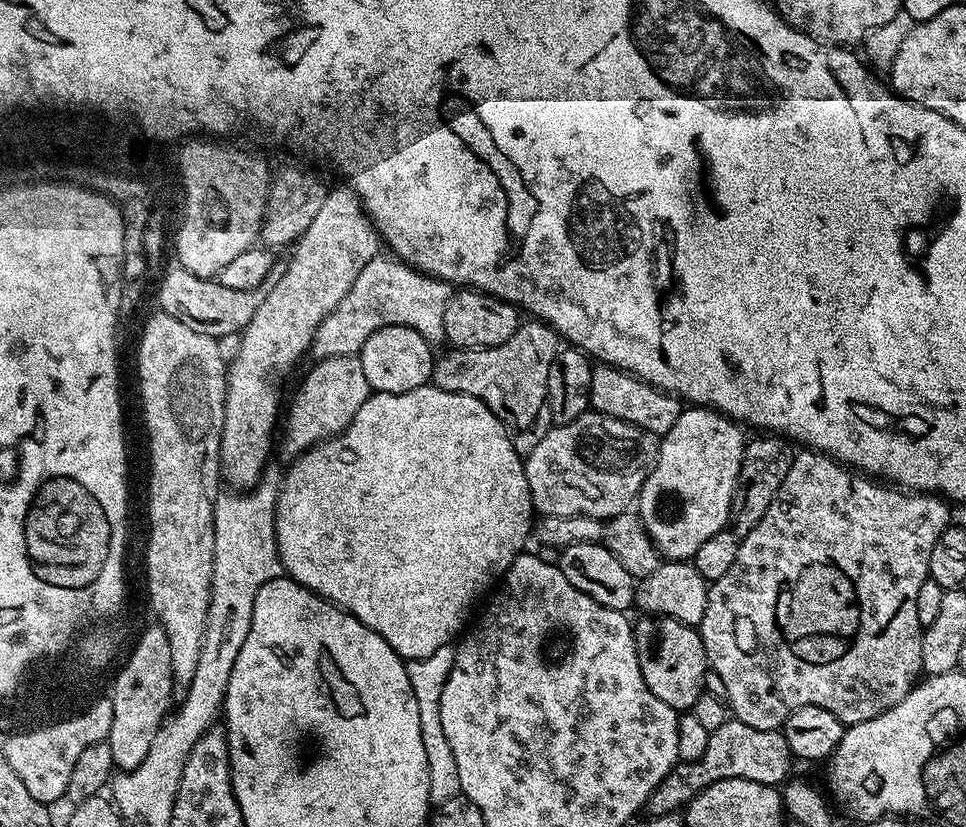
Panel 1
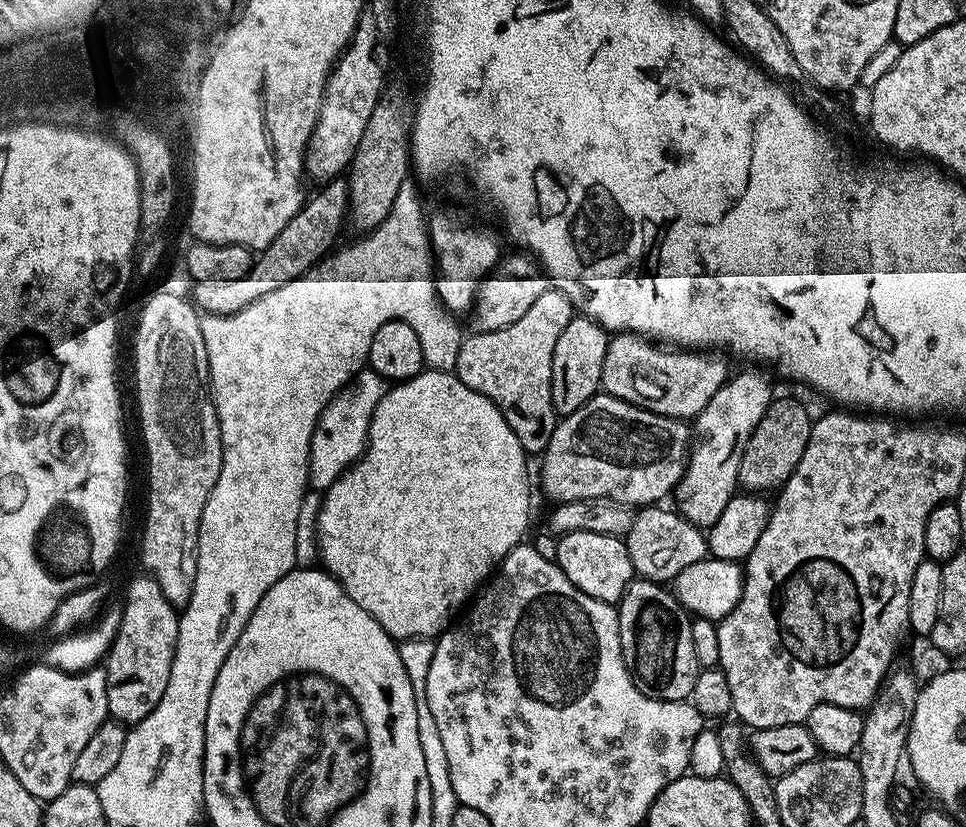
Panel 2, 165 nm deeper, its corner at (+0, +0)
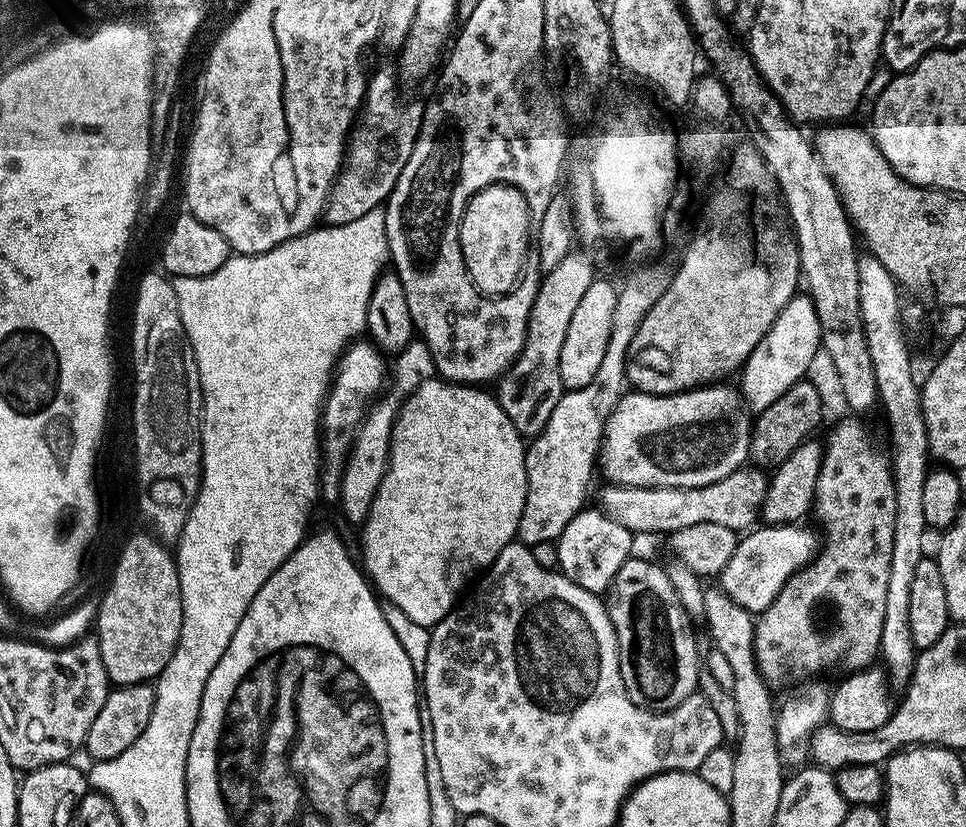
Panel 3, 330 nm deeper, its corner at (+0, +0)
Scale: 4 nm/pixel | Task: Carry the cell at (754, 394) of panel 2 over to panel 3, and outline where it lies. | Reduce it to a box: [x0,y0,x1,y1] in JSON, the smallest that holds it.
[738,294,821,414]

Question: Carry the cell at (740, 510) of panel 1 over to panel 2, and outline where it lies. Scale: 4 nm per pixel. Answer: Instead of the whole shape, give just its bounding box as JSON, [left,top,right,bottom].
[738,399,813,494]

